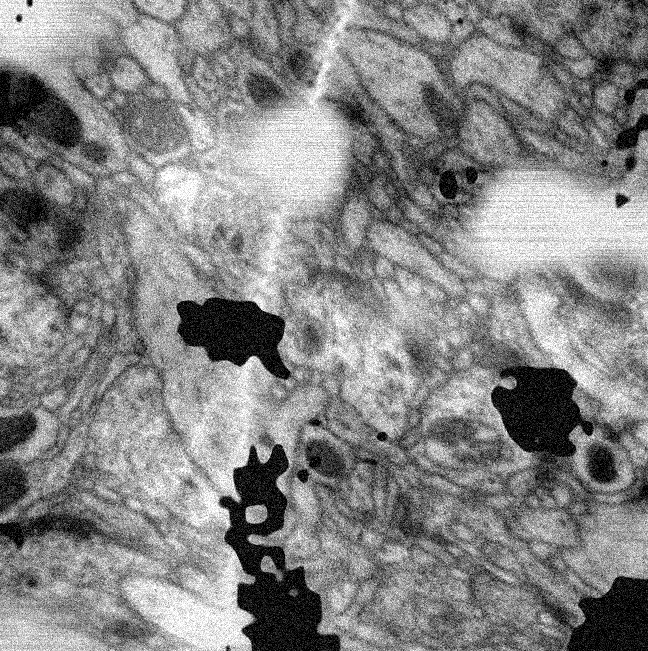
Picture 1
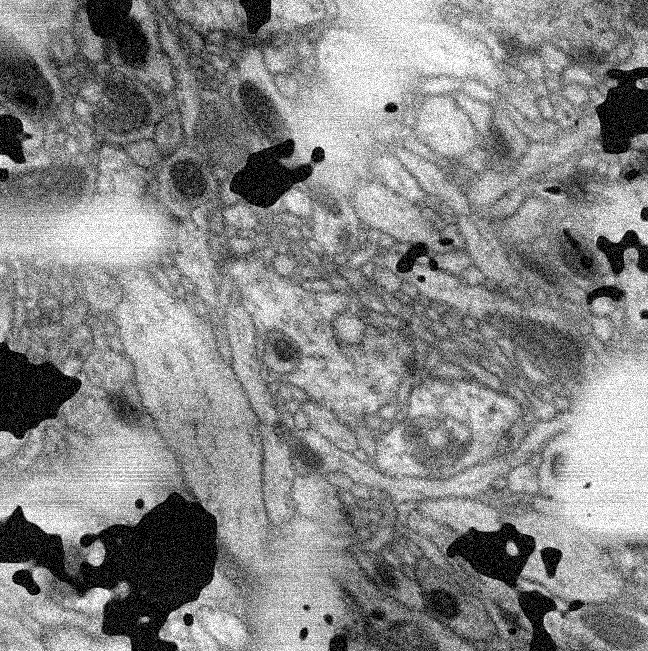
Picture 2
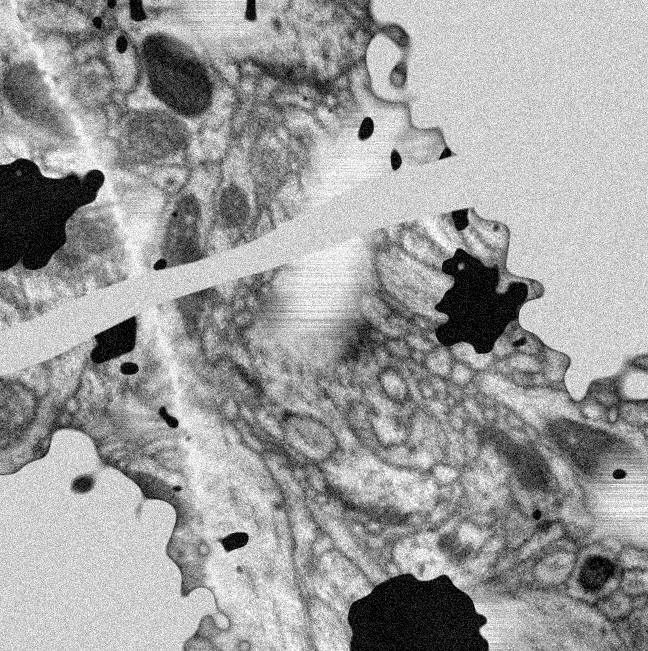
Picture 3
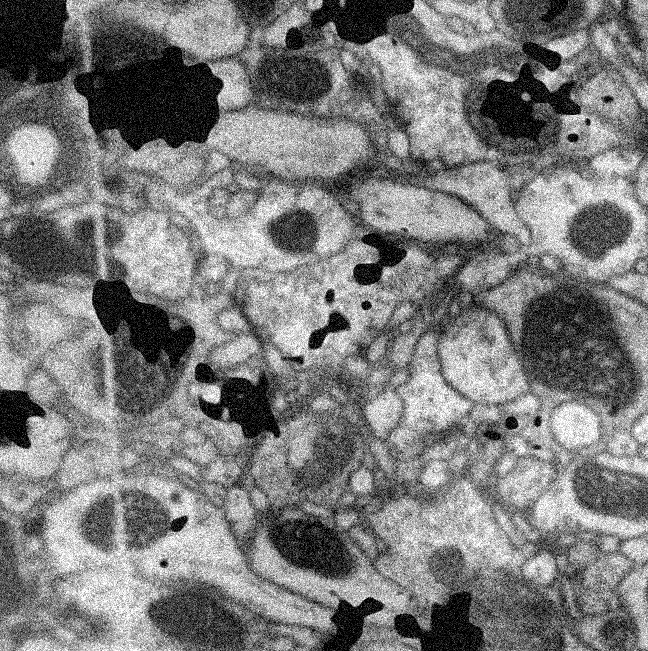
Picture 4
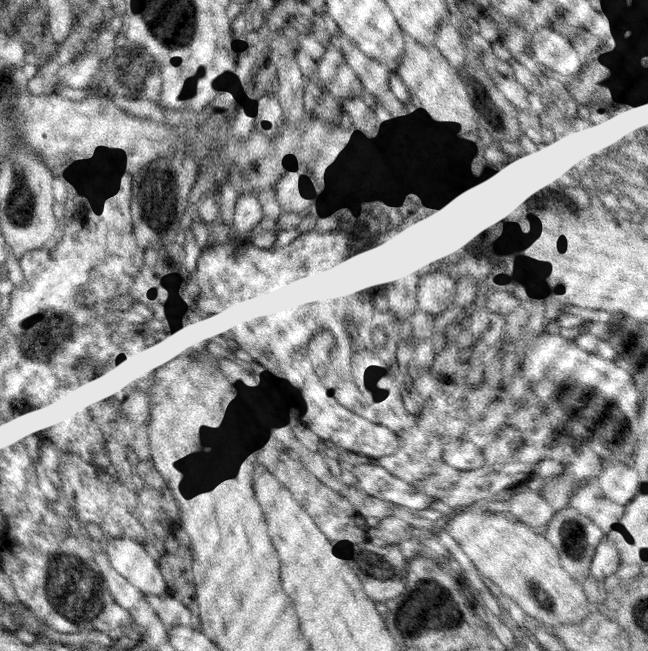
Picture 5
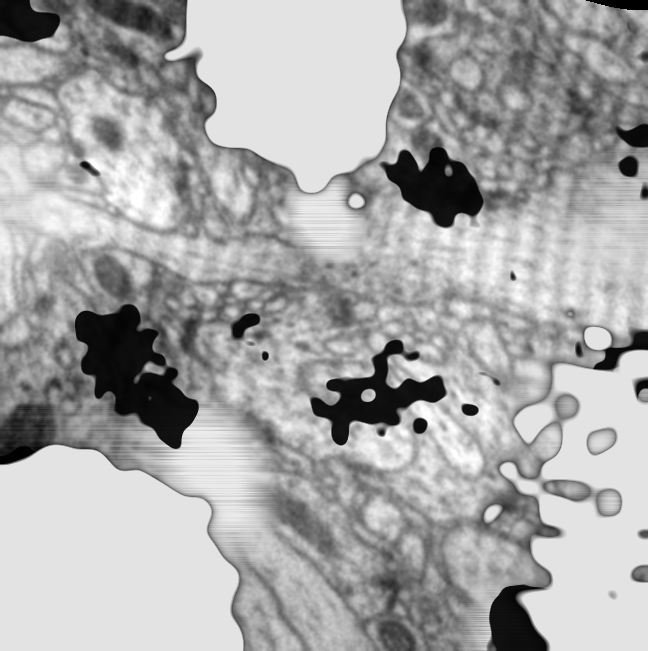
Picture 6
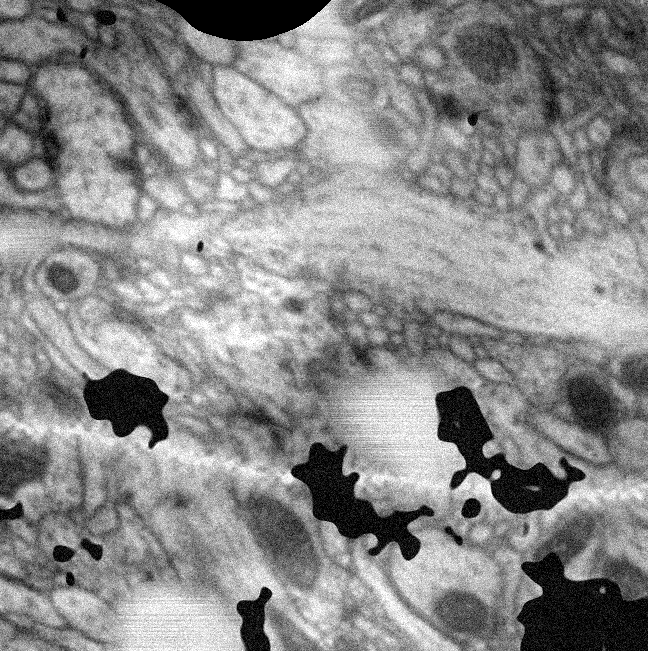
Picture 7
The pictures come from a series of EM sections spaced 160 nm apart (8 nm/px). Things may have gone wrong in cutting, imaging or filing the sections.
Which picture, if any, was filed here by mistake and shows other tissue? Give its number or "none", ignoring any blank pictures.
4

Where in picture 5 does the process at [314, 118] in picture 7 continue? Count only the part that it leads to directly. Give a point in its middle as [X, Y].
[433, 83]

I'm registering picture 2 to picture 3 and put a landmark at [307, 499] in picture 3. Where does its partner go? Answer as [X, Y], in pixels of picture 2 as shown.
[270, 410]

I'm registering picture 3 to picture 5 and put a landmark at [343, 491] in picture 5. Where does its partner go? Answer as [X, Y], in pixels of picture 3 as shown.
[371, 573]

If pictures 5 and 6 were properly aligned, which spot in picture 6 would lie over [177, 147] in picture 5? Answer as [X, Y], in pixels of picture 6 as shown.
[138, 244]

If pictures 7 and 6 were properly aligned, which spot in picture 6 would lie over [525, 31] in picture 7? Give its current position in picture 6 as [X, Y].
[547, 55]

